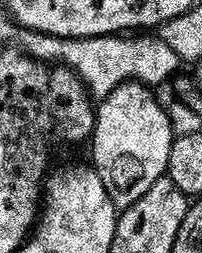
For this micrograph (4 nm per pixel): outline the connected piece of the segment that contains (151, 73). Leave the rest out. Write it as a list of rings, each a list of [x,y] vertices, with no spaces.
[[[35,31],[32,37],[38,39],[38,43],[18,43],[19,50],[41,63],[69,67],[84,82],[89,96],[96,101],[110,97],[110,93],[114,93],[114,89],[124,83],[143,83],[149,89],[157,89],[156,87],[162,86],[168,78],[171,80],[177,74],[175,71],[182,67],[178,53],[174,53],[174,49],[166,45],[166,41],[152,33],[144,33],[139,37],[125,37],[117,33],[96,35],[93,39],[63,39],[57,35]]]

